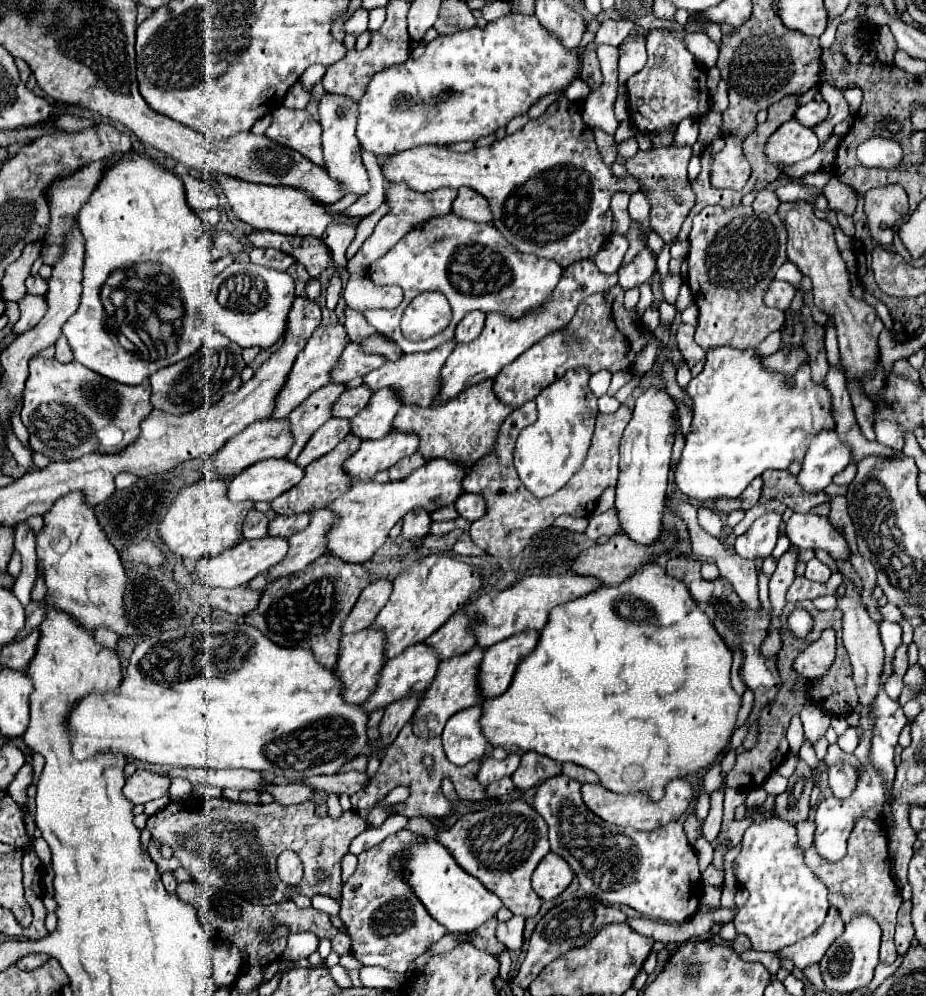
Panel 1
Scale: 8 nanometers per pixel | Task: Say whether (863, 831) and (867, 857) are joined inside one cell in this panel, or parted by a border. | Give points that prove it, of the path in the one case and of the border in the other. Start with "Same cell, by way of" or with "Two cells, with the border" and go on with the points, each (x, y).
Same cell, by way of (861, 844)

